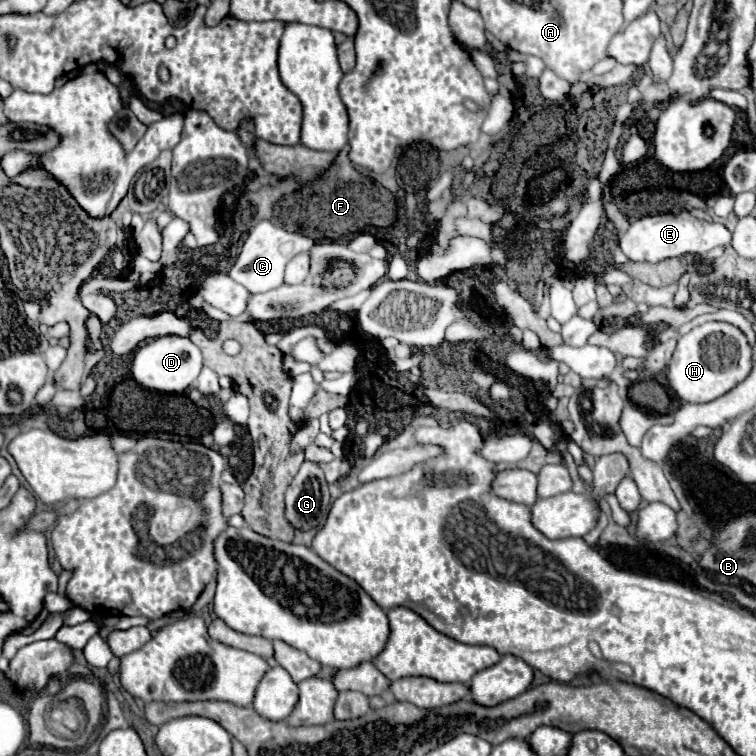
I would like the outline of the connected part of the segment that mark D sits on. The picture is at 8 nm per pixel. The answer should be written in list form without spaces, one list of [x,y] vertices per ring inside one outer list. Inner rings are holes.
[[[162,336],[162,338],[146,342],[144,346],[138,348],[130,364],[132,378],[142,388],[156,390],[156,392],[168,392],[168,394],[182,394],[186,388],[194,384],[200,370],[202,370],[200,348],[192,344],[190,338],[180,338],[180,336]]]

